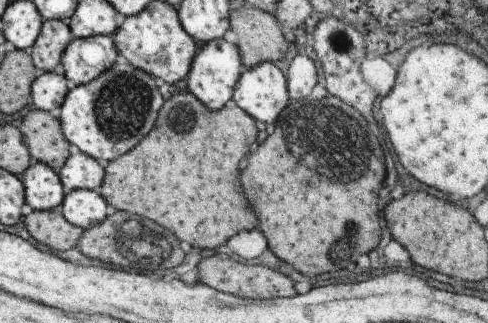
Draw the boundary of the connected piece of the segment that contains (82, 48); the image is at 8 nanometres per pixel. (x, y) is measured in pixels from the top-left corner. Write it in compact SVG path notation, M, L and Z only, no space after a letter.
M112 37L75 38L66 46L59 70L71 85L87 84L110 69L118 56Z

